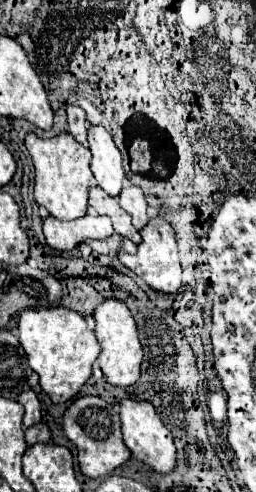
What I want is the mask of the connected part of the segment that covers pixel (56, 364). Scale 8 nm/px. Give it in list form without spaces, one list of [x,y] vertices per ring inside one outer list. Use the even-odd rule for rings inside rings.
[[[63,306],[25,310],[19,316],[19,340],[25,348],[29,366],[39,374],[41,388],[53,404],[73,400],[85,382],[91,378],[91,366],[97,360],[101,348],[95,334],[87,328],[87,322],[75,310]]]

